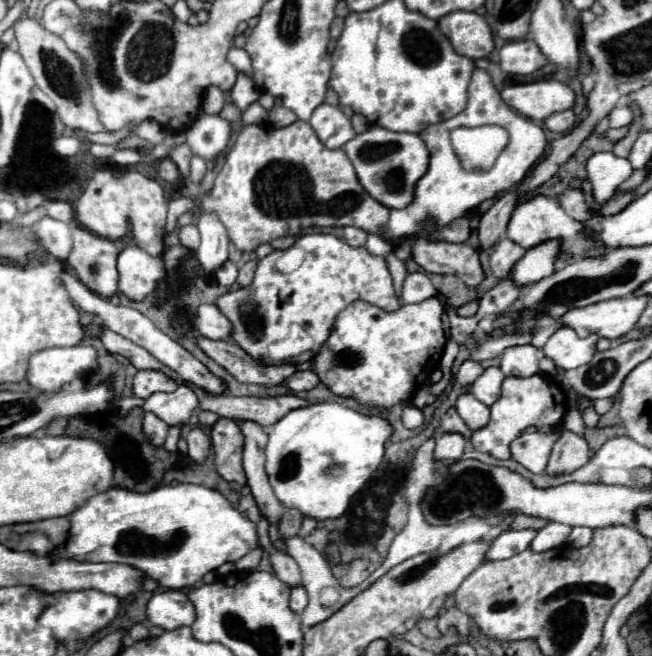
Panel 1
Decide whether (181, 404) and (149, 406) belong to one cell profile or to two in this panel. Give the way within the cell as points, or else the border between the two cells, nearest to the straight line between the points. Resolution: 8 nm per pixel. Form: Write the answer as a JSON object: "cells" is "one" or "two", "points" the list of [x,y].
{"cells":"one","points":[[170,410]]}

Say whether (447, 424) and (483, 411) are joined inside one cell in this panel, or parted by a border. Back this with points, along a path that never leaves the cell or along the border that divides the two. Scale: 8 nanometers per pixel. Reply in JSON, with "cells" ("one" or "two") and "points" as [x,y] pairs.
{"cells":"two","points":[[454,407],[457,411],[457,414],[459,414],[459,416],[461,416],[461,418],[463,419],[463,422],[465,422],[465,424],[472,431]]}

